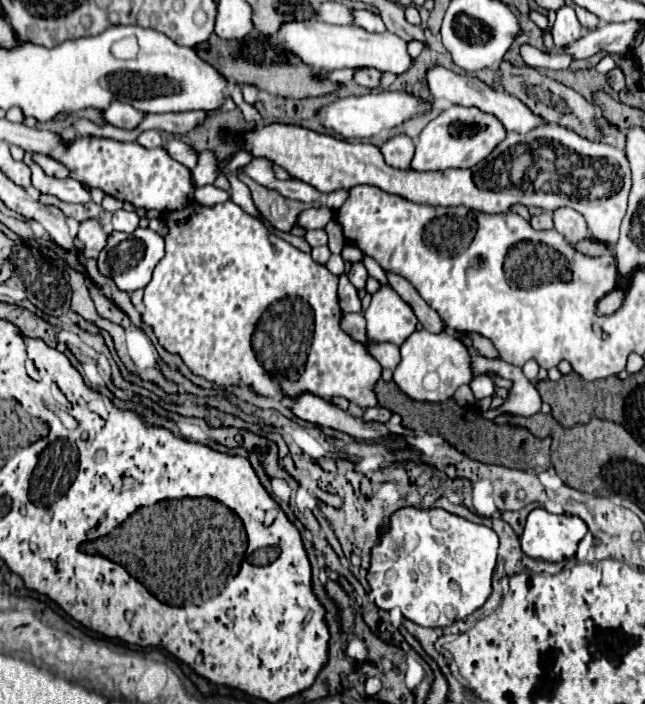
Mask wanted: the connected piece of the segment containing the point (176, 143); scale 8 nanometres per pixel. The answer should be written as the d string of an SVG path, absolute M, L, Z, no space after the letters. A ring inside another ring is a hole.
M174 138L174 140L170 140L170 142L166 142L162 148L166 148L166 152L168 152L168 156L170 158L174 158L174 160L178 160L180 164L184 164L186 168L194 168L194 164L196 164L196 152L192 152L190 150L190 146L186 144L186 142L182 142L182 140L178 140L178 138Z

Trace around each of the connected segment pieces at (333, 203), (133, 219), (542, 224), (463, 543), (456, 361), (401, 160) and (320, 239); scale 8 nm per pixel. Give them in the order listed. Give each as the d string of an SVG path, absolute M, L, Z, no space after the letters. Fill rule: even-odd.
M341 189L331 192L327 196L327 206L331 209L338 209L348 198L348 190Z
M118 210L112 216L112 226L116 232L126 232L132 234L138 228L138 214L136 212L126 212L126 210Z
M548 214L530 216L530 224L534 230L548 230L548 228L552 228L552 216L548 216Z
M402 508L392 514L390 528L382 534L382 540L372 550L372 562L368 570L370 594L382 610L400 608L404 618L420 626L450 626L454 620L462 620L478 610L492 594L492 576L498 560L498 534L482 524L474 524L460 516L454 516L440 508Z
M416 330L402 346L400 346L400 364L394 370L394 382L396 386L408 394L414 400L422 402L442 402L452 398L454 390L462 384L468 384L472 380L470 372L470 356L462 342L458 342L452 334L432 334L428 330ZM436 374L436 388L428 386L428 376Z
M396 134L380 146L386 164L394 168L408 168L414 156L414 142L406 134Z
M308 230L308 232L305 233L304 238L312 248L328 244L328 236L326 236L324 230Z

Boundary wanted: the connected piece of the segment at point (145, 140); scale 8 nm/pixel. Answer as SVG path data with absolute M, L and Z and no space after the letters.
M146 130L138 136L138 144L142 144L144 148L158 148L162 146L162 138L158 130Z

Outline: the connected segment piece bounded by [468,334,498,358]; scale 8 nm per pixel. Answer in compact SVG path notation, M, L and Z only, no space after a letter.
M468 334L470 338L472 338L472 342L474 342L474 346L484 354L484 356L498 356L498 352L496 352L496 348L490 344L490 340L488 338L482 338L482 336L478 336L478 334Z

